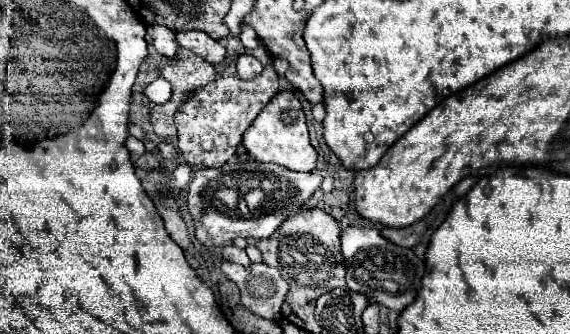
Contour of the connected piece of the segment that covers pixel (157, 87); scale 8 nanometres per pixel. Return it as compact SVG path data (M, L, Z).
M157 78L153 83L145 89L145 97L157 105L167 103L171 97L171 85L164 78Z

